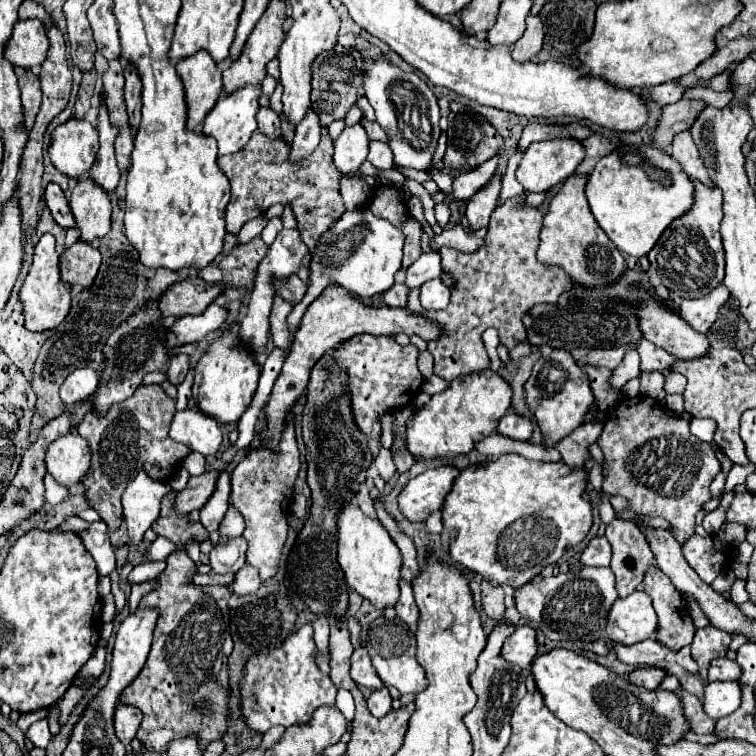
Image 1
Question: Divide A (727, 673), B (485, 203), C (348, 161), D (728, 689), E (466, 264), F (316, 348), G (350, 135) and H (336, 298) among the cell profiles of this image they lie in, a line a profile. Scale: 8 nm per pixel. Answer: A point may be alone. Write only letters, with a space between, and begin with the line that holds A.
A
B
C G
D
E
F H

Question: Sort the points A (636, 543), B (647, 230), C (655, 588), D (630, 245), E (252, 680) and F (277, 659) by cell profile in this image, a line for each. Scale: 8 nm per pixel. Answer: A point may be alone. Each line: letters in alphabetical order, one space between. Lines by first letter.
A
B D
C
E F

